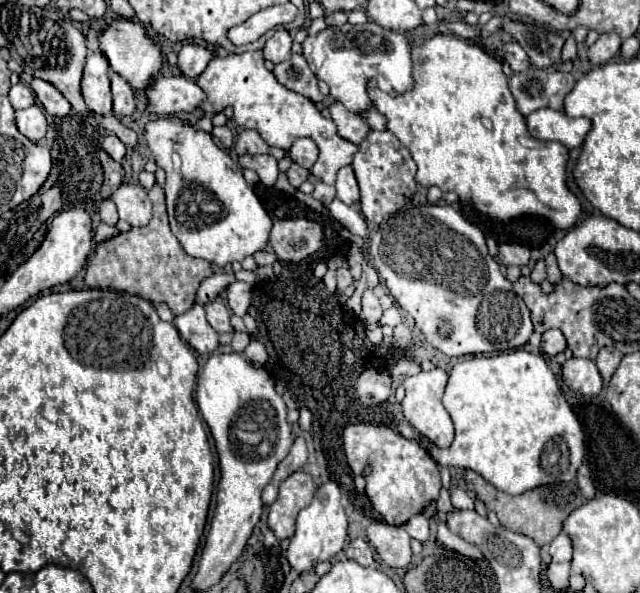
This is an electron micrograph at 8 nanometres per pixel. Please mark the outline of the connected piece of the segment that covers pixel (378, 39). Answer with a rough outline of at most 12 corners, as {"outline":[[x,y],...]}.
{"outline":[[374,22],[302,42],[310,70],[354,114],[412,86],[406,36]]}

